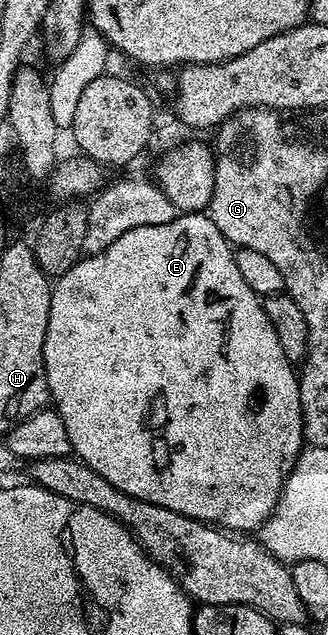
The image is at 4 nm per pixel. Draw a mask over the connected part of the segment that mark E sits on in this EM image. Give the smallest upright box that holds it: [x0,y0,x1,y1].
[44,217,306,533]

